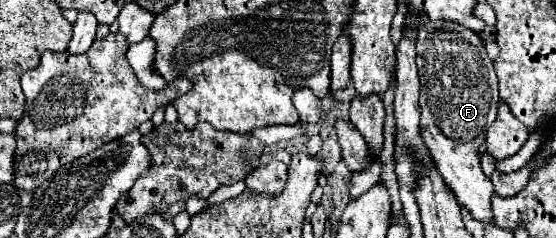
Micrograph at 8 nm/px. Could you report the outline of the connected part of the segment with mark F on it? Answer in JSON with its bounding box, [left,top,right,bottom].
[416,20,498,222]

